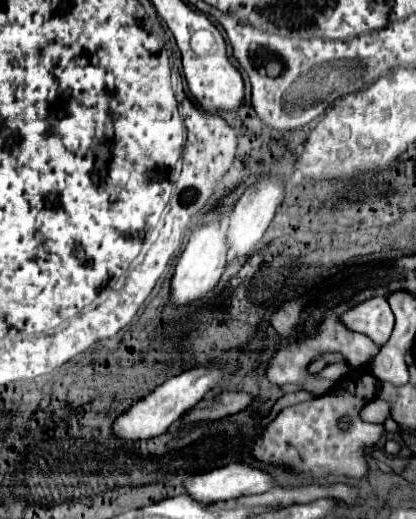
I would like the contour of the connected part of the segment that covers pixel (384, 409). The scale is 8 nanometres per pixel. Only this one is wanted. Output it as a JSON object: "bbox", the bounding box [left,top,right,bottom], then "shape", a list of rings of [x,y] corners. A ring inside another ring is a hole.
{"bbox":[360,400,390,424],"shape":[[[372,400],[366,404],[366,408],[360,412],[362,420],[366,422],[376,422],[376,424],[382,424],[386,420],[386,416],[390,414],[388,410],[388,404],[384,400]]]}

